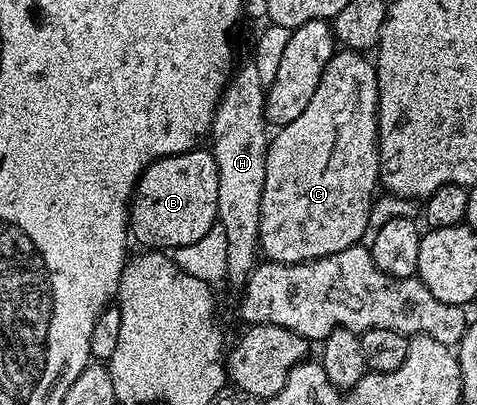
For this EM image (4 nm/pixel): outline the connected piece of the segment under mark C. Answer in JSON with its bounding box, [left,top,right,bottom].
[260,49,380,263]

